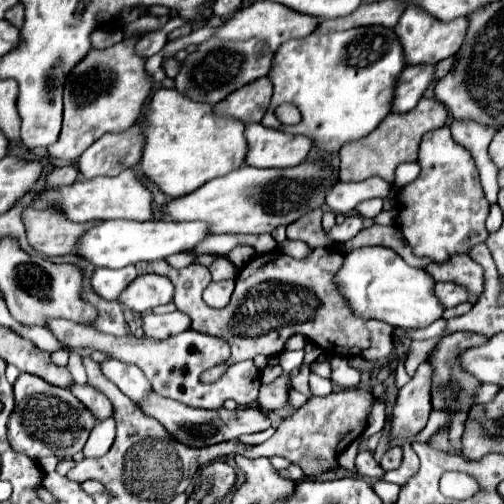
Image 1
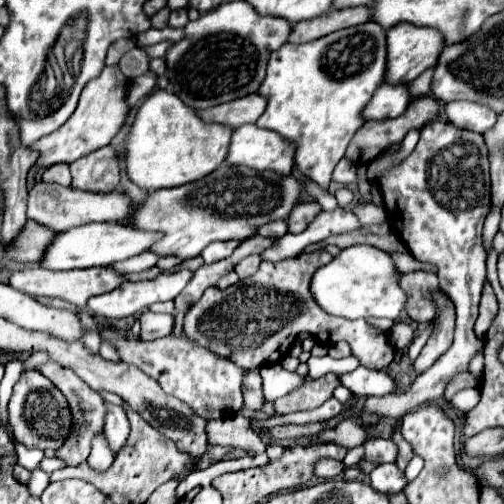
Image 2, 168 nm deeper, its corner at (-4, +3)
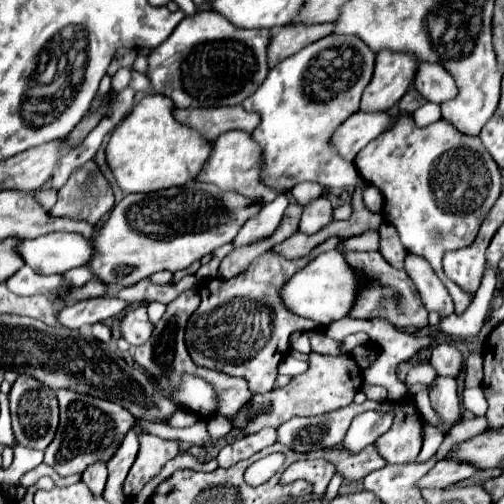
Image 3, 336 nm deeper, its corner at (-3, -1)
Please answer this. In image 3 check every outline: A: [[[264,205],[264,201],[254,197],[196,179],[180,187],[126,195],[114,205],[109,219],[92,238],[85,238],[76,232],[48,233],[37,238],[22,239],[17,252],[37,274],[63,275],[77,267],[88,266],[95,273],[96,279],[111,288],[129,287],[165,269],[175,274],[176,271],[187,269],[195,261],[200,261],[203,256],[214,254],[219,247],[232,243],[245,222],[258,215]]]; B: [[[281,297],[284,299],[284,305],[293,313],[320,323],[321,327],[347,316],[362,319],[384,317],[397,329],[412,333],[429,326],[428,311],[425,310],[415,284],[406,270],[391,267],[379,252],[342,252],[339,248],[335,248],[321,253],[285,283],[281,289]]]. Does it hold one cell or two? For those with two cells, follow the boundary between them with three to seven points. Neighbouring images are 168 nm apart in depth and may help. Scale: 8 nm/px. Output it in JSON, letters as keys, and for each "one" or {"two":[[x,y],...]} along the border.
{"A":{"two":[[92,238],[95,256],[89,265]]},"B":{"two":[[344,252],[343,255],[354,266],[359,267],[366,277],[366,285],[348,316]]}}

